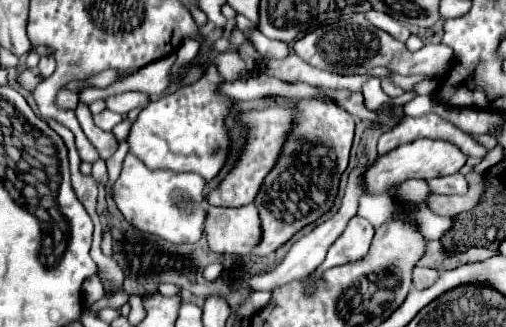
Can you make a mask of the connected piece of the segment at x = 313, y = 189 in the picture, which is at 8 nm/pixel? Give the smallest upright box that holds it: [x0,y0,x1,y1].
[252,100,354,256]

